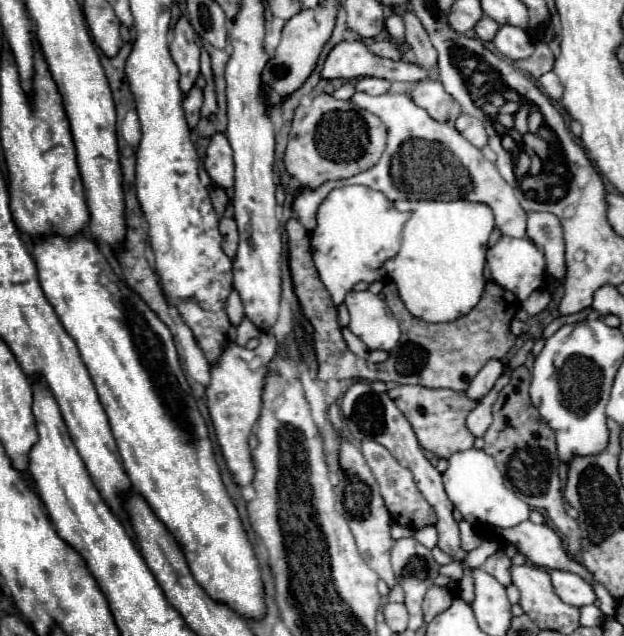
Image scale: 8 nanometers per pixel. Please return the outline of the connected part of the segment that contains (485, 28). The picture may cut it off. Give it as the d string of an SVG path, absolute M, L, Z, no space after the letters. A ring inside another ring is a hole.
M482 17L482 19L478 21L478 25L474 27L474 31L476 31L476 35L478 35L484 43L488 43L488 41L492 41L494 35L498 33L498 27L500 27L500 25L498 25L494 19Z

